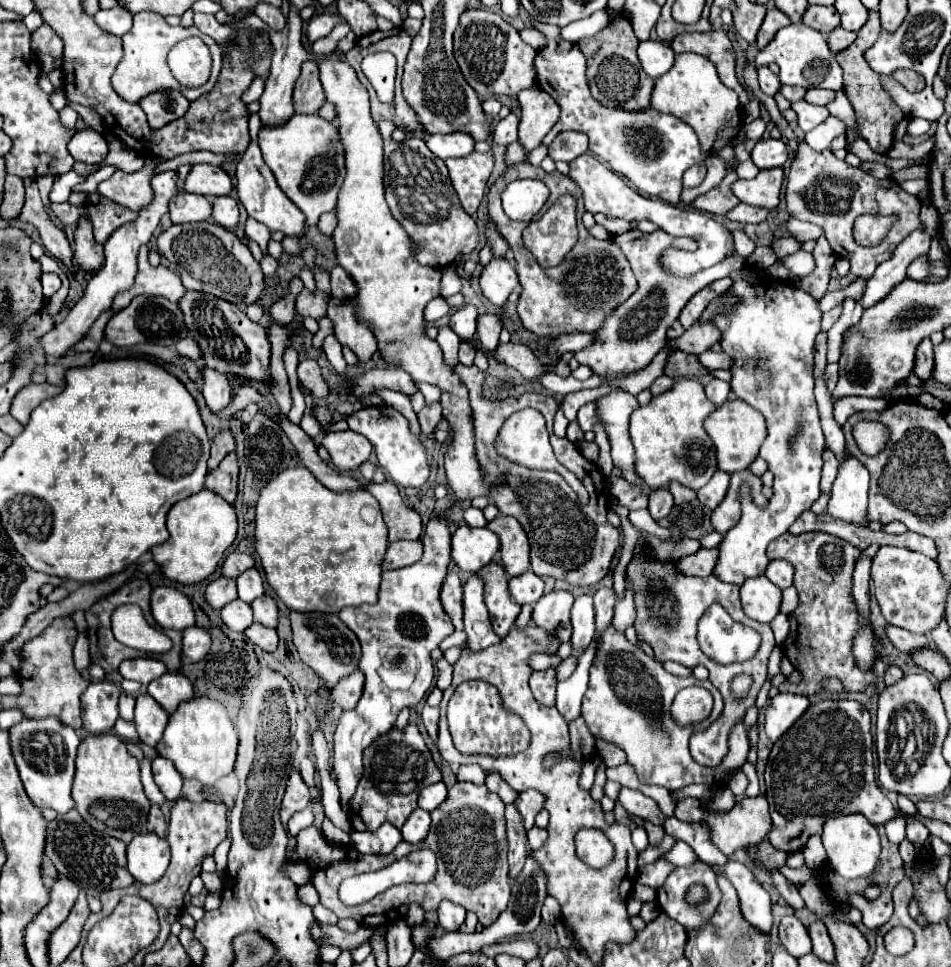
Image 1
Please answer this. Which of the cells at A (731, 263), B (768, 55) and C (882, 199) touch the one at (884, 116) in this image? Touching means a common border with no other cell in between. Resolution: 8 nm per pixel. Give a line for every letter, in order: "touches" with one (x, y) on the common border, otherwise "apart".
A: apart
B: touches (841, 68)
C: apart

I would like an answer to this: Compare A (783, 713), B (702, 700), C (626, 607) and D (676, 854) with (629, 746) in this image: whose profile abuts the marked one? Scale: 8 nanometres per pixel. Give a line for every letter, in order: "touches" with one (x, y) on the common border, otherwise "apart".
A: apart
B: touches (695, 721)
C: touches (616, 628)
D: apart

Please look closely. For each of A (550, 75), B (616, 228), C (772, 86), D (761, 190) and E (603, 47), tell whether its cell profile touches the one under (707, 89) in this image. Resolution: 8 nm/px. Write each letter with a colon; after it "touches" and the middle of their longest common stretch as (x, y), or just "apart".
A: touches (693, 128)
B: apart
C: apart
D: apart
E: touches (651, 93)

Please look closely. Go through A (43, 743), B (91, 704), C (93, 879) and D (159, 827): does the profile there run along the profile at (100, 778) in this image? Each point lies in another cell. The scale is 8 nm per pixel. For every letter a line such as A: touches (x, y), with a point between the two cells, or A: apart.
A: touches (74, 773)
B: touches (99, 734)
C: touches (96, 830)
D: touches (147, 818)

